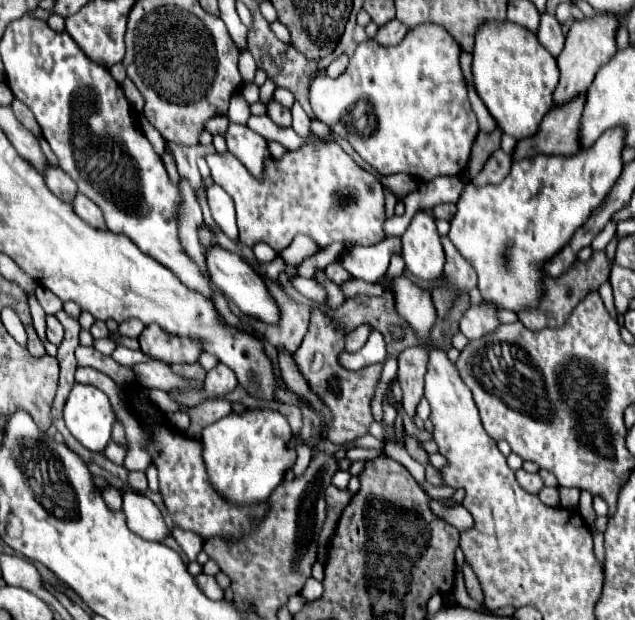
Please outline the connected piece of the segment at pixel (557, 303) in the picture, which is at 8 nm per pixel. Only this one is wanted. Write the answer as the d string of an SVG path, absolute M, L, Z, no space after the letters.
M604 250L600 252L594 252L592 258L586 262L586 264L574 264L572 270L568 270L566 274L562 274L558 280L554 278L548 278L548 302L544 304L544 308L540 310L528 310L528 314L518 314L520 322L530 328L530 330L544 330L544 328L558 328L562 326L568 316L572 314L572 310L594 290L598 290L604 282L608 282L610 278L610 268L612 268L612 262L610 258L606 256Z

